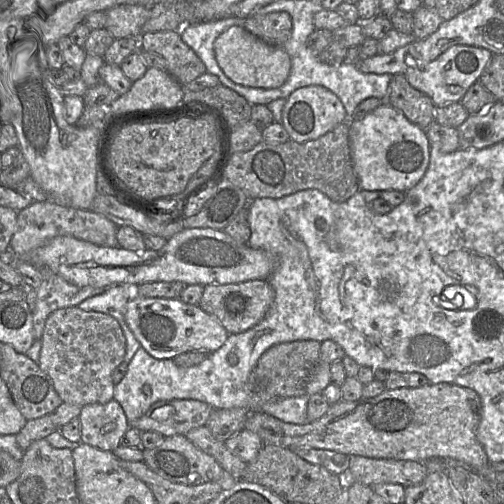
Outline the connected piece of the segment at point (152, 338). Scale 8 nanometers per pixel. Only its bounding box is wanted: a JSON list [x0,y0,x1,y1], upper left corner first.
[125,297,229,359]

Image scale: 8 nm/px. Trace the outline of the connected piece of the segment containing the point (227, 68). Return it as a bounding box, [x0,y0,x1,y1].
[214,26,291,89]

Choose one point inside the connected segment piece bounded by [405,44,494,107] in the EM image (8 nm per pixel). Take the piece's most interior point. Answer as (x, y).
(446, 79)

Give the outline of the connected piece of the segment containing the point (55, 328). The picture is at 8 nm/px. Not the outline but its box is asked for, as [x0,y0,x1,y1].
[38,306,125,407]

